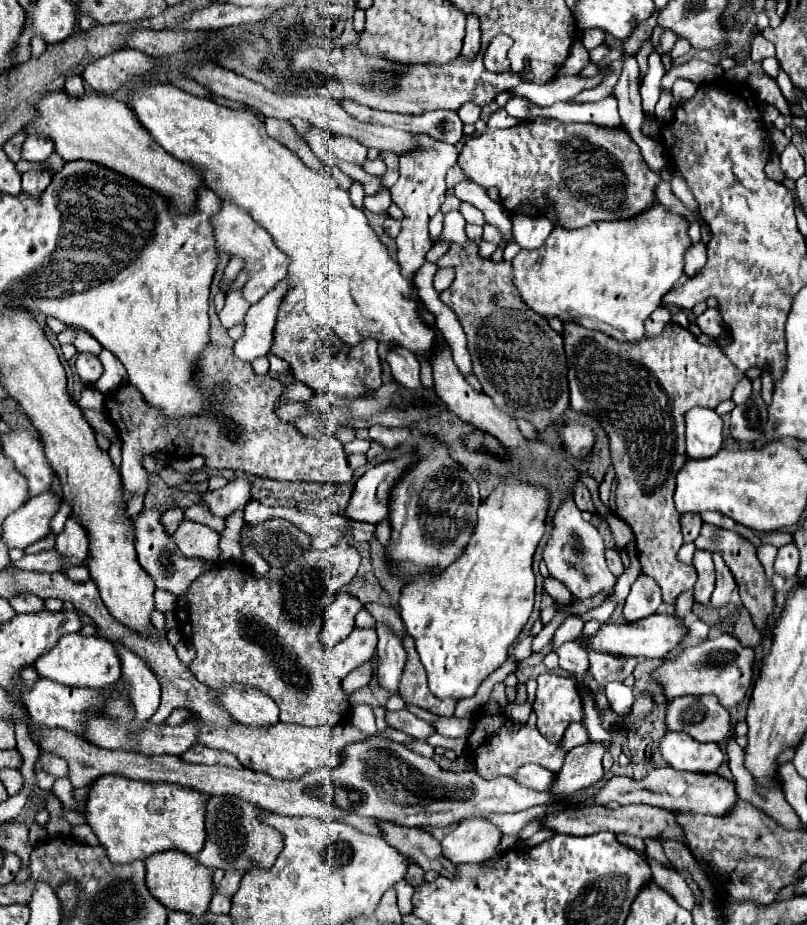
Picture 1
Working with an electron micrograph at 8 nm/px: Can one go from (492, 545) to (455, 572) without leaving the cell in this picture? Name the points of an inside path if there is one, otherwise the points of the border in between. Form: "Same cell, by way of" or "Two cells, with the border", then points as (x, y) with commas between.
Same cell, by way of (473, 559)

